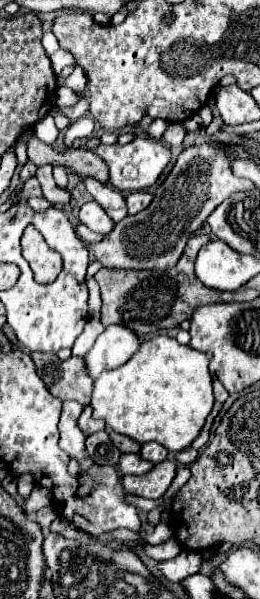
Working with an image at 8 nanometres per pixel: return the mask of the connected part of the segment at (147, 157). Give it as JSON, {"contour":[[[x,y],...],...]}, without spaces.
{"contour":[[[135,137],[131,143],[127,145],[99,145],[95,149],[95,153],[109,165],[109,183],[121,191],[143,191],[147,187],[151,187],[157,177],[163,173],[165,165],[169,163],[171,151],[169,147],[165,147],[161,141],[149,139],[149,137]]]}

